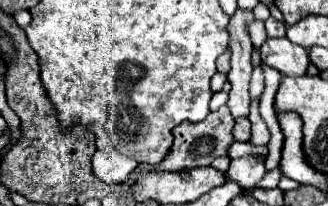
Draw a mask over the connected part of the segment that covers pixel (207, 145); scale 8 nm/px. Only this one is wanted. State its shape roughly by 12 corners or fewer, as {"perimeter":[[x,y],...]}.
{"perimeter":[[228,106],[174,128],[170,154],[140,172],[208,166],[234,142]]}

